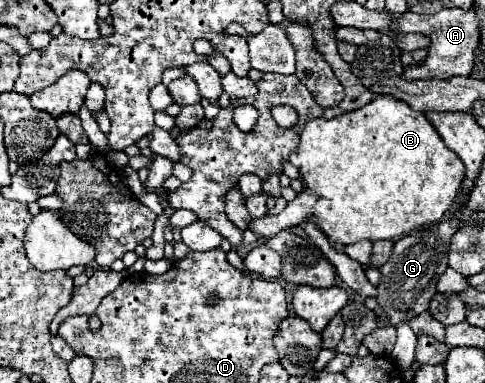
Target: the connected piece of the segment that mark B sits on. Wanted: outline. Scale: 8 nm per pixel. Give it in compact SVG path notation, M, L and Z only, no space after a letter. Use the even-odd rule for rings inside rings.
M380 95L362 109L344 113L330 121L318 117L306 123L300 135L300 145L290 155L290 163L298 169L308 169L308 177L304 173L300 175L304 191L298 193L282 213L252 219L252 231L258 237L268 239L278 231L306 223L314 215L316 227L332 243L352 245L362 239L368 239L372 243L378 239L396 239L420 225L438 223L456 199L464 177L462 161L444 145L426 115L412 111L404 101L398 101L394 97L390 99L390 95Z

